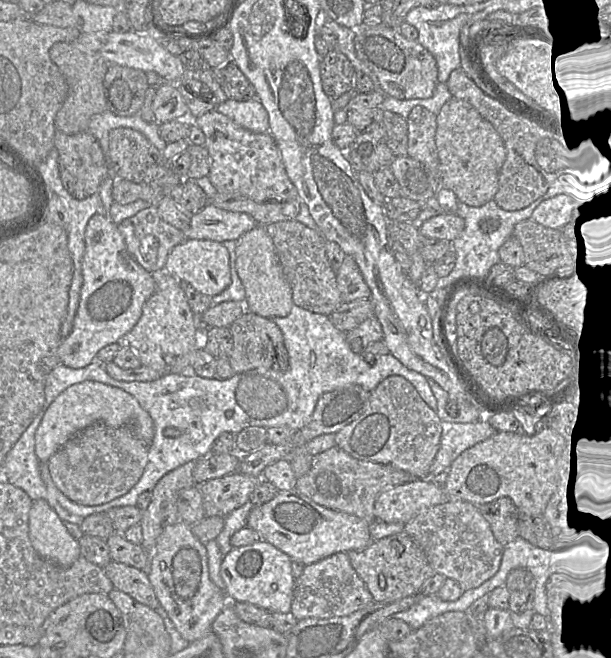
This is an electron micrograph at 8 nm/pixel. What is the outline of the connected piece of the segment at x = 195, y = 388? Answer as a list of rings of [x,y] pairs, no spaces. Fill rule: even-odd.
[[[294,304],[288,316],[270,319],[283,334],[289,356],[289,367],[285,372],[259,368],[236,373],[229,379],[217,379],[203,378],[190,370],[187,374],[162,375],[154,381],[124,382],[112,378],[104,364],[98,360],[79,369],[69,368],[60,362],[46,376],[42,410],[47,410],[53,400],[69,386],[84,381],[96,381],[120,388],[134,396],[152,418],[154,437],[148,447],[148,462],[143,474],[125,495],[98,506],[77,504],[57,488],[47,463],[40,462],[40,476],[48,493],[69,513],[82,518],[107,512],[112,508],[136,506],[139,495],[151,491],[166,474],[189,461],[196,461],[210,454],[210,448],[220,434],[229,432],[236,435],[247,427],[288,427],[300,430],[311,421],[318,399],[324,393],[350,384],[372,391],[380,382],[393,375],[408,380],[424,402],[437,413],[437,400],[428,378],[407,368],[391,354],[375,356],[376,361],[373,364],[367,363],[360,354],[352,351],[346,340],[346,332],[338,330],[328,316]],[[169,428],[177,430],[179,435],[165,435]]]

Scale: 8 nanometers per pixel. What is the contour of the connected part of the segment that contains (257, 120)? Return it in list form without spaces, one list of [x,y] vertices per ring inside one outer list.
[[[229,98],[218,104],[216,110],[251,132],[268,133],[270,130],[268,113],[257,98],[247,101]]]

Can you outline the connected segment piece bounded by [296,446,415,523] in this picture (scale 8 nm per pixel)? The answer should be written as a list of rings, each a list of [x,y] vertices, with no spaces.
[[[334,446],[313,456],[310,470],[296,480],[296,490],[321,506],[374,523],[377,521],[374,512],[377,497],[386,489],[413,480],[415,478],[406,471],[391,465],[358,460]]]

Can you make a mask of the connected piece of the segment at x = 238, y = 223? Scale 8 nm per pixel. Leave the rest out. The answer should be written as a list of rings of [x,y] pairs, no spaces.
[[[208,203],[191,216],[190,225],[183,230],[187,239],[224,242],[238,240],[258,223],[248,214],[223,210]]]

